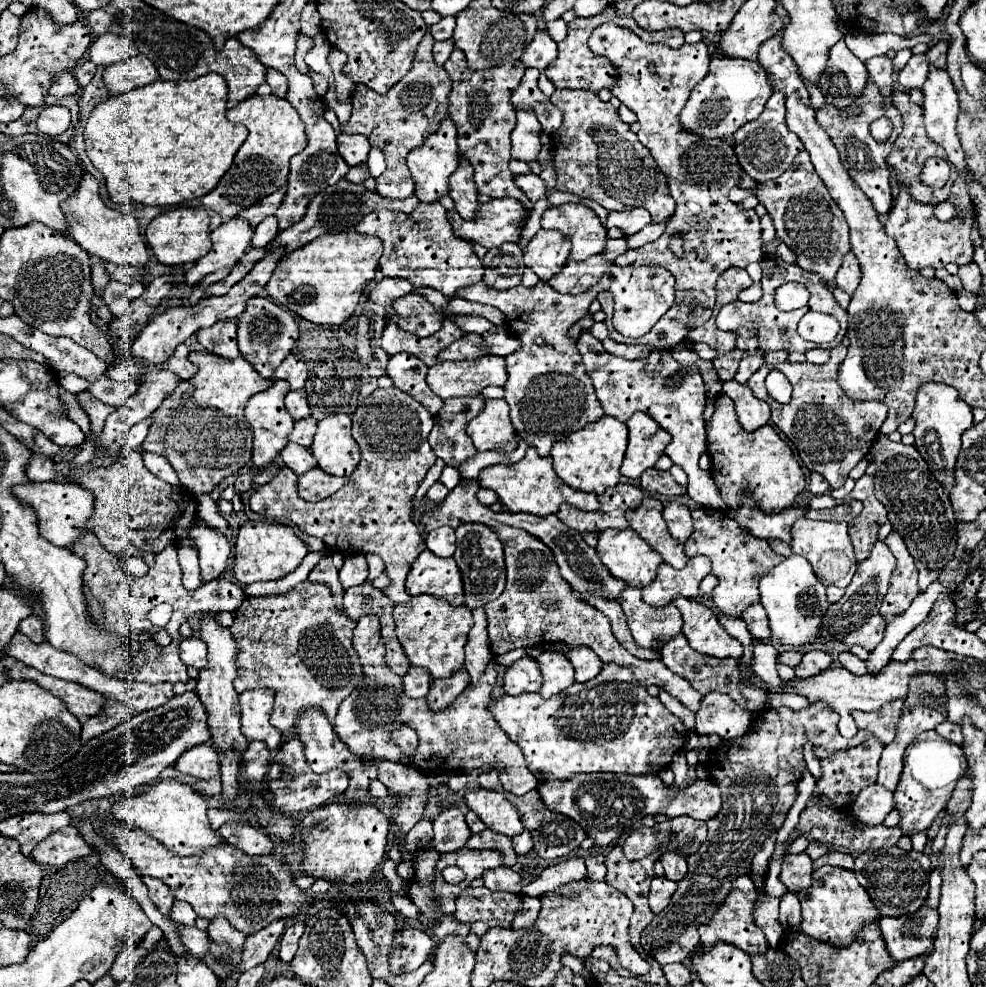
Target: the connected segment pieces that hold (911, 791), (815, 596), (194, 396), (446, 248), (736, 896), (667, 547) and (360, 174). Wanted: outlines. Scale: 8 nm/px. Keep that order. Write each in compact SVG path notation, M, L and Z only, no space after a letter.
M924 731L914 743L908 745L904 753L900 785L894 791L896 809L900 811L898 829L902 829L902 835L914 835L918 831L926 831L932 825L936 815L946 809L958 779L966 775L966 767L968 763L962 749L956 743L940 737L936 731Z
M800 555L786 557L780 565L776 565L760 579L758 589L760 603L768 613L772 643L778 647L802 647L812 645L820 639L820 619L824 617L824 611L828 611L830 601L826 599L826 587L812 573L808 559Z
M194 353L192 359L198 367L196 375L180 381L156 409L154 425L142 447L166 457L188 491L210 493L224 477L248 467L254 433L244 417L244 407L252 395L266 391L274 381L260 377L244 357L224 359L212 353Z
M410 227L400 249L384 249L380 257L380 271L384 277L404 277L414 287L434 287L446 297L454 297L458 289L482 281L482 261L472 251L470 243L456 237L450 227Z
M740 875L736 881L734 881L734 887L732 887L732 893L726 897L726 901L720 905L720 909L714 913L712 921L708 925L702 925L700 927L700 943L702 943L702 949L704 951L710 951L716 943L730 943L730 945L736 945L740 947L744 953L748 955L760 955L764 951L770 949L764 933L760 929L756 929L754 921L752 921L752 907L754 907L754 901L756 901L756 887L752 883L752 879L748 875Z
M646 495L642 505L638 509L632 509L626 513L626 519L630 527L658 553L662 559L672 567L684 567L688 563L688 557L684 553L684 543L676 541L666 527L666 521L662 517L662 501L658 501L652 495Z
M366 163L364 165L356 165L356 167L350 167L350 171L346 175L346 179L352 181L352 183L364 183L368 177L370 177L370 173L368 173L368 165Z

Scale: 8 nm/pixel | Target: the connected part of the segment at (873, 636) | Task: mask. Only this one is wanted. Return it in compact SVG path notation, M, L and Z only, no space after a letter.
M874 615L874 617L870 617L870 619L864 623L864 627L856 629L854 633L850 633L850 635L844 639L844 643L846 643L848 647L852 647L852 645L862 645L862 647L866 647L868 651L872 651L872 649L882 641L884 627L886 627L886 621L884 621L880 615Z

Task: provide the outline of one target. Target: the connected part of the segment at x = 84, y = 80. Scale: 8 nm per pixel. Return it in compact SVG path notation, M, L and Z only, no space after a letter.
M80 61L80 65L76 65L76 69L72 69L72 75L76 77L80 87L88 85L88 81L94 77L94 73L96 73L96 65L92 61Z

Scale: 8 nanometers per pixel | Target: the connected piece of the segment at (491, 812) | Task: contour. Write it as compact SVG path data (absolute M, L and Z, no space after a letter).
M490 789L468 791L466 805L492 831L504 833L508 837L520 835L524 831L524 825L516 813L516 807L498 791L490 791Z

